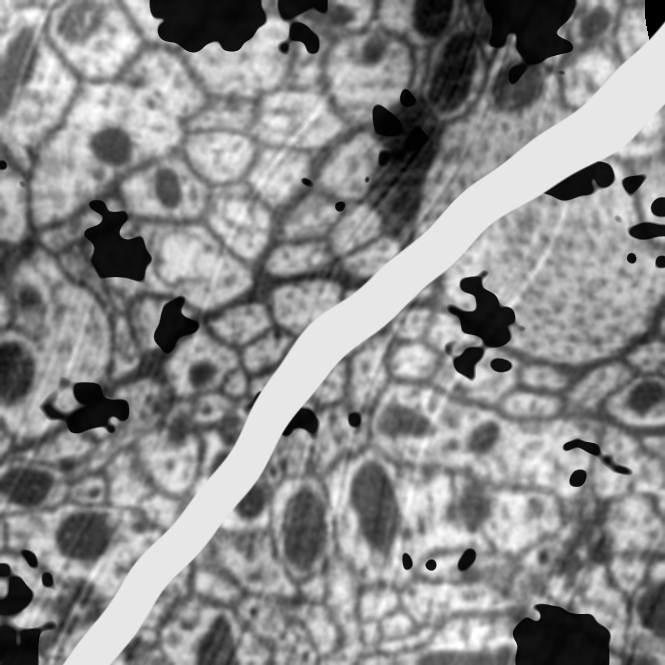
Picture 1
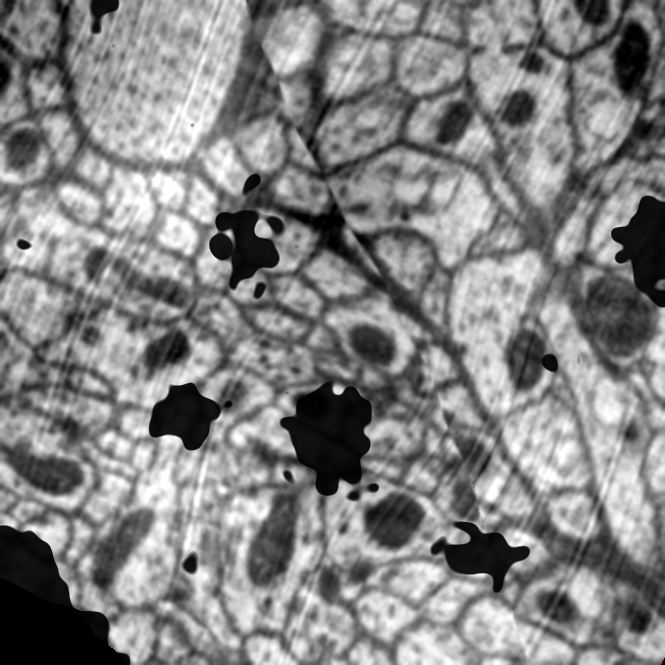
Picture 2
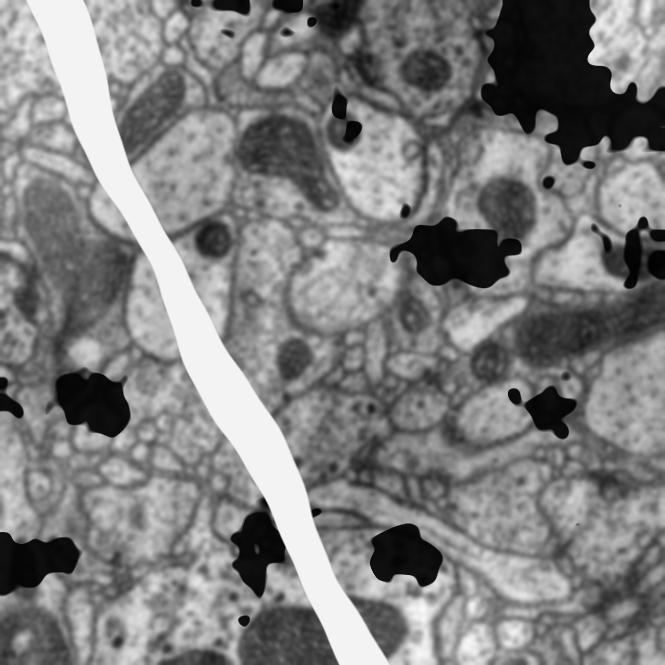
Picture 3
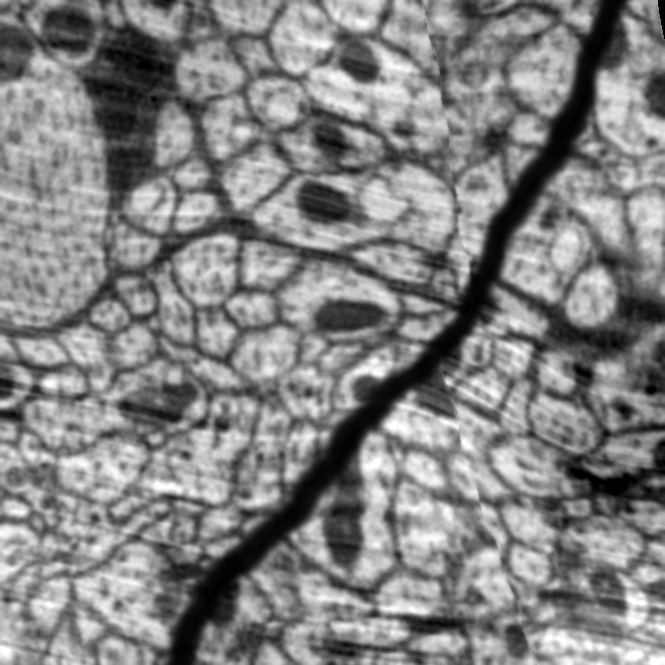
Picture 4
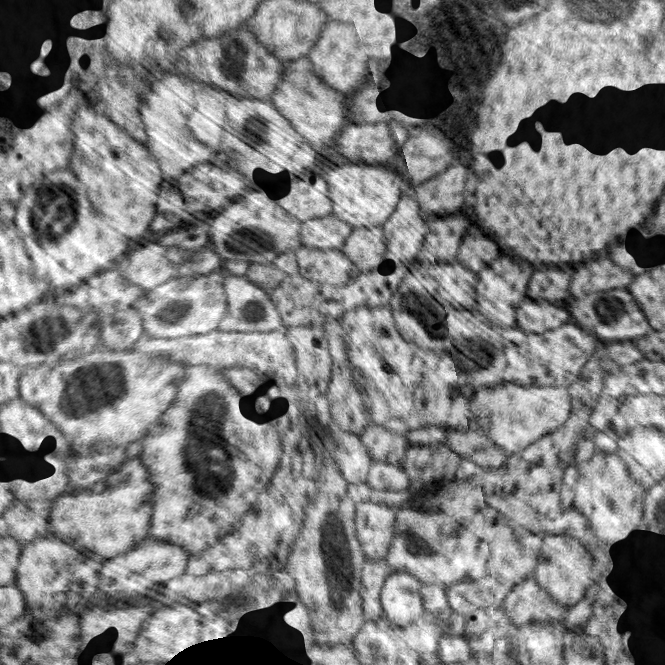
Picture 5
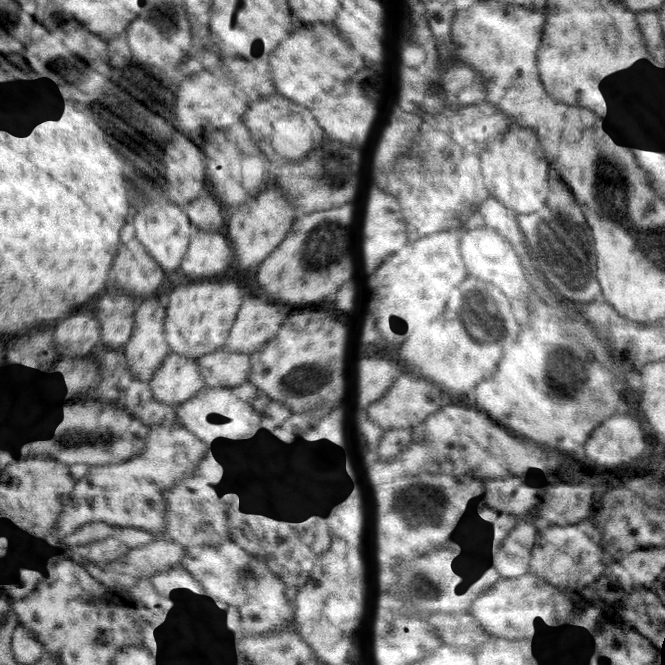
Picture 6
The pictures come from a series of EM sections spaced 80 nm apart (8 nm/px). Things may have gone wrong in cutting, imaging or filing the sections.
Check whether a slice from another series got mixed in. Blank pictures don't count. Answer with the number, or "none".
3

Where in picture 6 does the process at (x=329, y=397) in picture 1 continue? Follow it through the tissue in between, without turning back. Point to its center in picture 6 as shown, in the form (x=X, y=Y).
(x=174, y=379)

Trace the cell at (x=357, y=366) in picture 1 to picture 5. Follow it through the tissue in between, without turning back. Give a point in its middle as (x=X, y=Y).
(x=404, y=234)

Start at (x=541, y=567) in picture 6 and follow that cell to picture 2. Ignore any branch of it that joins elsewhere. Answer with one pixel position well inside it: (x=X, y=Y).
(x=492, y=627)

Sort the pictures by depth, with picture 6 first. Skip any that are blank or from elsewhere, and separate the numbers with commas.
6, 4, 5, 2, 1

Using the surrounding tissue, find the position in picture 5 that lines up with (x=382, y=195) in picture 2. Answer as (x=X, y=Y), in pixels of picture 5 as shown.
(x=252, y=142)

